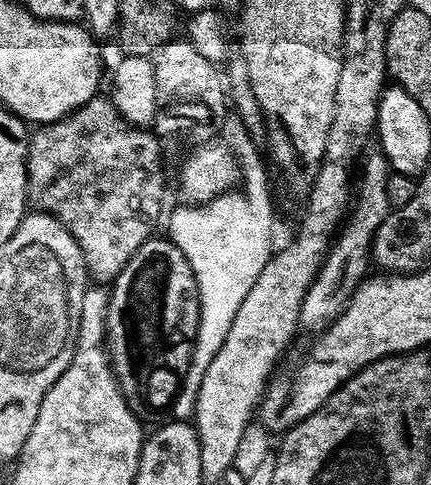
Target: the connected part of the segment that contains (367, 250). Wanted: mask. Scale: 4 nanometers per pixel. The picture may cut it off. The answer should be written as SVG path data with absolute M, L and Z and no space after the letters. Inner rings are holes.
M374 152L369 154L364 161L362 158L363 174L360 177L358 174L357 177L357 188L353 193L353 208L346 214L337 236L327 251L327 258L323 260L323 266L313 279L303 300L303 306L299 312L299 327L303 331L308 329L311 335L322 333L338 317L340 311L347 305L348 299L354 295L360 281L368 276L367 264L370 266L373 261L371 244L375 238L375 232L393 211L387 190L387 181L391 178L393 170L388 165L387 156L383 152Z

